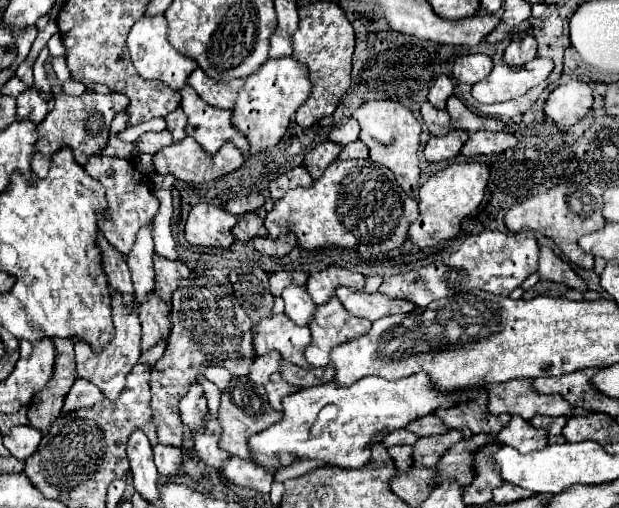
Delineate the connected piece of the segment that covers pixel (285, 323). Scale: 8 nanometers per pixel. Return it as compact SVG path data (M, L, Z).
M274 314L270 318L264 318L258 324L258 332L254 336L258 356L276 350L282 354L284 360L302 368L310 366L304 360L304 350L308 344L310 344L310 328L296 326L286 314Z

